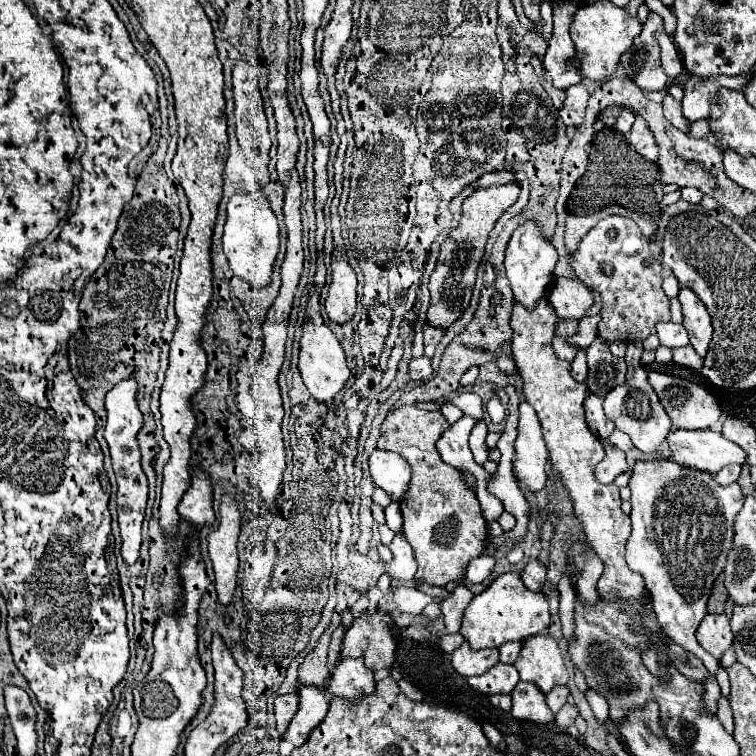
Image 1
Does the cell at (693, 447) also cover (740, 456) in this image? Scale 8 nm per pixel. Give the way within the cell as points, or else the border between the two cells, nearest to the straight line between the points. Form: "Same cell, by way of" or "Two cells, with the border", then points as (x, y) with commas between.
Same cell, by way of (716, 456)

